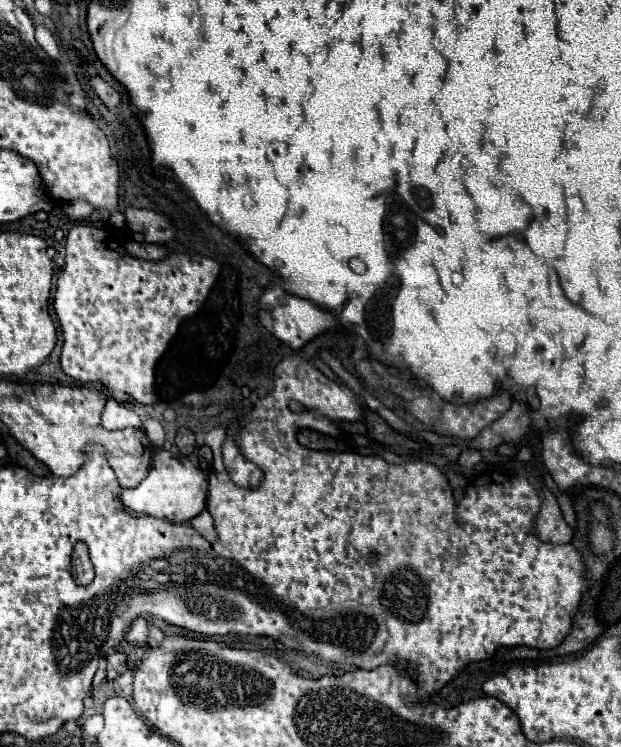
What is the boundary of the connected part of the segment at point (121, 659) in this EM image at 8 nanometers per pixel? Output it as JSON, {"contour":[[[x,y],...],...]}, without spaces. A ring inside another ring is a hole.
{"contour":[[[114,652],[110,656],[106,656],[106,680],[114,680],[118,678],[122,672],[126,670],[126,656],[120,652]]]}

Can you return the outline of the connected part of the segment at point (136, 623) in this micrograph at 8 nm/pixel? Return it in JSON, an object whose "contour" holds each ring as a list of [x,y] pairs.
{"contour":[[[134,618],[132,624],[130,624],[130,628],[128,628],[128,632],[126,632],[124,640],[130,642],[130,644],[148,644],[146,642],[146,634],[148,634],[146,620],[144,618]]]}

